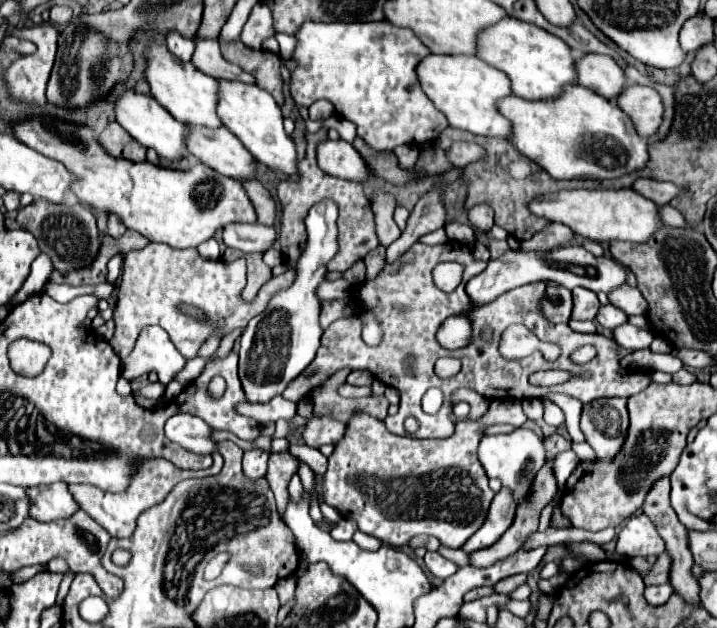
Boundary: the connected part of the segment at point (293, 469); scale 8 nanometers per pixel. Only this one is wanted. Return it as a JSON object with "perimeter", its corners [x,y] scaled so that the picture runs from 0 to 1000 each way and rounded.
{"perimeter":[[[392,718],[392,721],[378,721],[375,728],[375,750],[372,750],[372,766],[375,772],[381,775],[381,785],[384,785],[384,795],[386,795],[386,814],[395,826],[397,820],[397,811],[400,811],[400,772],[403,772],[403,763],[417,750],[417,731],[409,728],[406,721],[400,718]]]}

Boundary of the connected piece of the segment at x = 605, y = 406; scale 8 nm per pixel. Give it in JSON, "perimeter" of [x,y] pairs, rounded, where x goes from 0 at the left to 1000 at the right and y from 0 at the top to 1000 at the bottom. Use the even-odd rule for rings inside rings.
{"perimeter":[[[863,632],[833,635],[813,645],[810,686],[835,731],[855,731],[872,702],[877,680],[874,639]]]}

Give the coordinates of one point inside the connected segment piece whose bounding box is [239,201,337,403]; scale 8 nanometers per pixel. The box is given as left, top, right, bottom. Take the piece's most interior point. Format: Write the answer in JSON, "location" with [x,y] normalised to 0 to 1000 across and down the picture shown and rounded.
{"location":[392,545]}

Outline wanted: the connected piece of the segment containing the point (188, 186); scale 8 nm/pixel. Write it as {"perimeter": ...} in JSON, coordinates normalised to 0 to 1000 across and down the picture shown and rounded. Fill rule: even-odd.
{"perimeter":[[[68,183],[38,186],[32,193],[21,193],[15,199],[15,205],[18,205],[18,215],[29,228],[35,228],[38,234],[60,244],[63,250],[85,256],[96,272],[102,272],[107,288],[102,291],[99,304],[107,311],[107,317],[116,326],[124,326],[130,333],[141,333],[146,339],[160,339],[166,346],[169,358],[197,371],[208,384],[230,387],[230,390],[244,393],[244,396],[275,393],[278,387],[294,381],[300,374],[300,368],[311,365],[317,355],[328,355],[328,352],[353,355],[358,349],[356,333],[353,333],[350,320],[344,317],[344,311],[339,304],[339,295],[331,285],[319,285],[319,282],[311,282],[305,275],[300,275],[297,269],[291,269],[283,260],[275,260],[272,266],[266,266],[261,272],[247,272],[247,269],[230,269],[230,266],[213,263],[208,256],[185,260],[180,253],[158,250],[130,218],[130,205],[127,202],[121,202],[121,199],[105,199],[105,196],[85,193],[85,189],[77,189],[77,186],[68,186]],[[291,288],[297,288],[297,295],[305,301],[305,307],[303,307],[303,301],[294,304],[294,311],[291,307],[275,307],[275,295],[291,291]]]}

